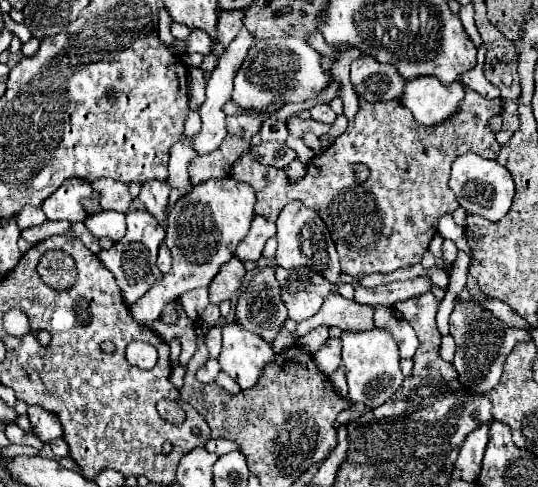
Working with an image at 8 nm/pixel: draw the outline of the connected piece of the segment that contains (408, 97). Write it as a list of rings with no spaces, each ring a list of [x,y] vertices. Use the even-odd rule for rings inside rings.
[[[424,75],[406,83],[402,105],[412,111],[414,119],[420,125],[428,127],[442,123],[454,111],[458,111],[462,97],[464,97],[464,85],[460,81],[442,85],[438,79]]]

